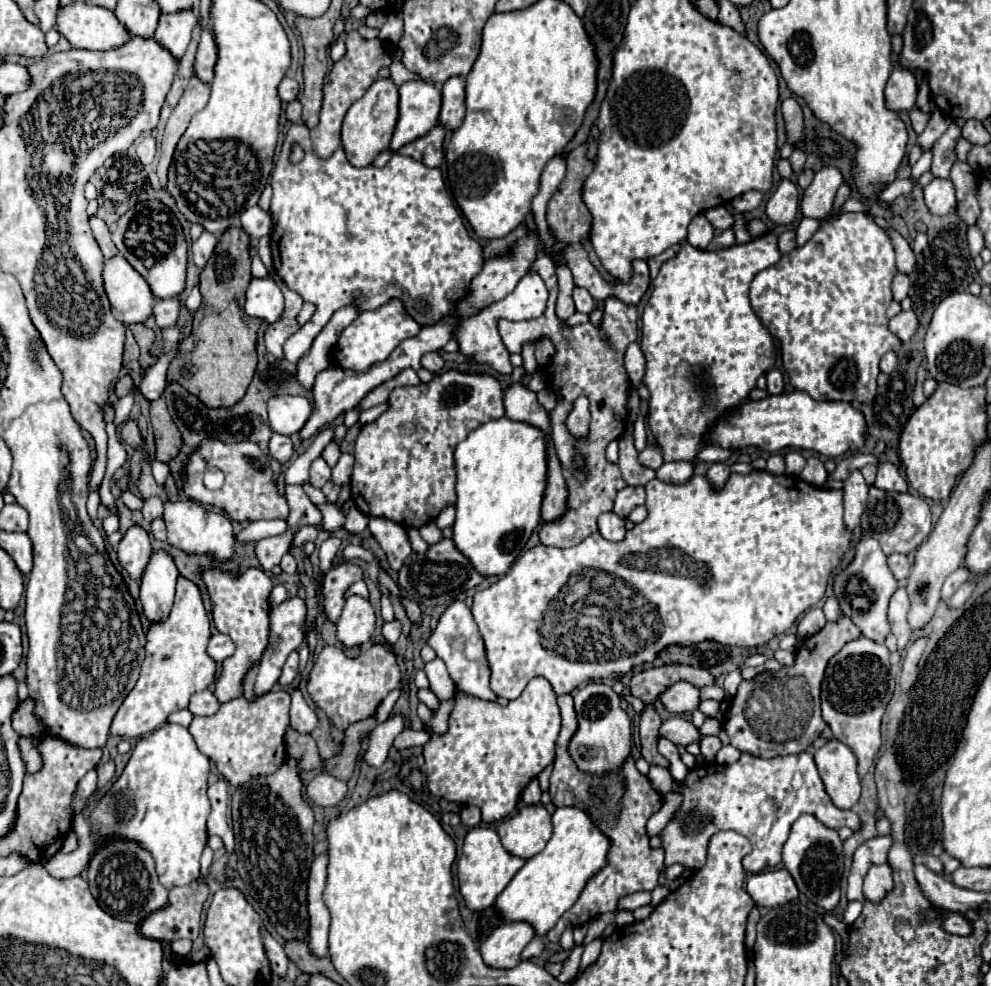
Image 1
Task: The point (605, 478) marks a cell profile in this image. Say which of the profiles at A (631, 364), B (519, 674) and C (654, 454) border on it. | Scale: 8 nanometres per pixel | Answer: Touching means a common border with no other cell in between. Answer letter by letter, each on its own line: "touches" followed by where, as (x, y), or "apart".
A: touches (623, 361)
B: touches (569, 546)
C: apart

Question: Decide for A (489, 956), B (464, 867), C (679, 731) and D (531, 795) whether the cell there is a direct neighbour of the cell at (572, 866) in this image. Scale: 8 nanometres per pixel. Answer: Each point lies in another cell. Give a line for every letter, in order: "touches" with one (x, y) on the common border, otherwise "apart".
A: touches (524, 922)
B: touches (508, 882)
C: apart
D: apart

